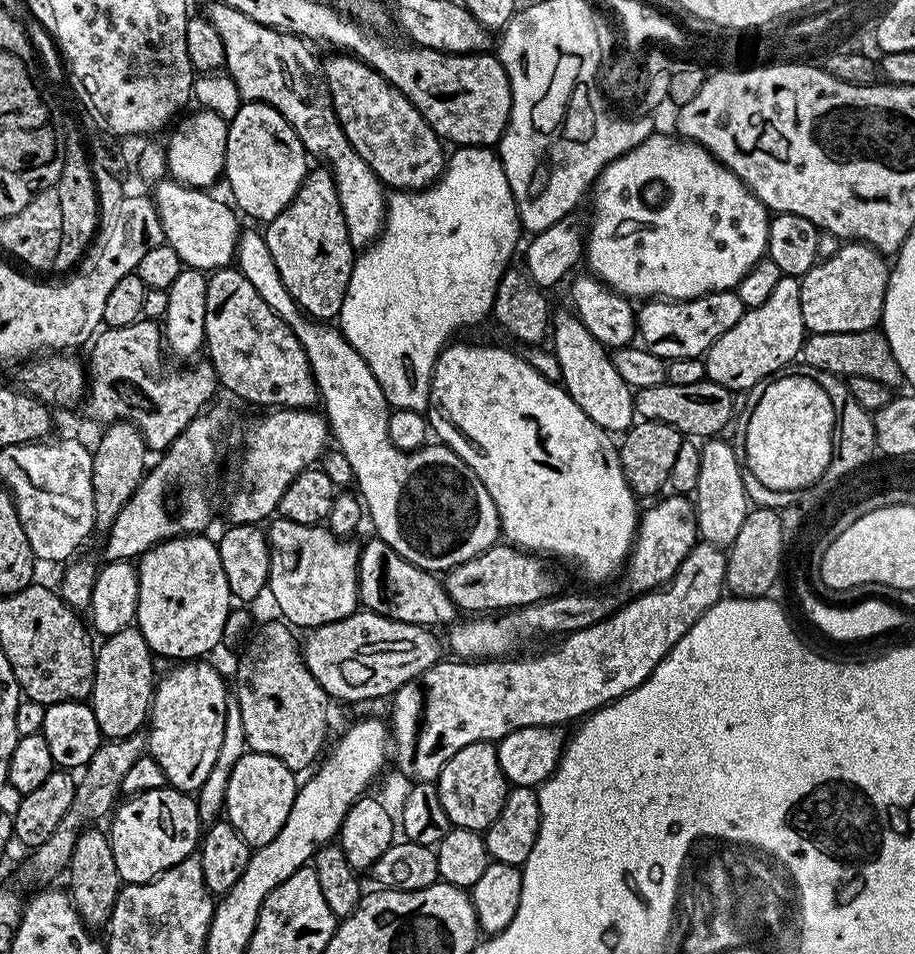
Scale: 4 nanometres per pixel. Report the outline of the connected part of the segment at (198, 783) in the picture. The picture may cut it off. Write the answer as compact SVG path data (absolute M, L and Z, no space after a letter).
M180 662L159 677L146 725L147 755L162 766L162 774L171 787L189 794L199 792L210 770L214 770L230 699L229 685L224 685L219 670L204 663L208 662Z

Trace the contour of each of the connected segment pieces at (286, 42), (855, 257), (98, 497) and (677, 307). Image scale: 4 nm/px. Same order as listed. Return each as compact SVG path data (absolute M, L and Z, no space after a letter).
M223 2L210 5L206 9L206 15L214 30L218 30L222 37L222 46L226 50L226 72L238 86L241 101L265 104L278 110L278 114L282 114L282 118L290 122L294 134L298 134L309 157L321 156L325 160L321 161L336 183L342 218L346 218L346 230L350 234L353 249L367 248L384 227L386 188L376 177L374 170L370 170L370 166L362 162L358 150L350 146L338 122L338 114L334 114L321 61L316 61L315 54L308 49L311 47L301 37L262 26L262 22L246 18L246 14Z
M859 242L841 243L840 249L829 260L820 260L800 280L802 298L802 322L809 333L814 332L853 332L876 328L884 315L884 299L888 289L890 264L885 253Z
M127 419L117 420L116 423L107 425L103 431L104 433L96 440L96 448L94 444L91 449L92 497L96 515L95 527L107 530L114 522L114 518L118 518L118 514L124 509L125 502L132 499L137 486L144 481L150 449L145 444L139 428Z
M734 290L707 292L693 300L649 300L636 314L638 340L643 347L665 362L678 358L703 357L709 346L722 338L722 334L726 334L726 330L730 330L738 318L742 318L745 310L742 298L738 298Z

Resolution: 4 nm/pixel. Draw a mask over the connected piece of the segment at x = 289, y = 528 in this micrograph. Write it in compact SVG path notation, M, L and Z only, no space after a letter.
M283 518L273 519L271 524L272 529L269 527L266 532L270 550L267 591L272 592L272 600L281 612L277 613L289 625L311 630L357 611L361 545L355 544L355 539L334 535L327 526L299 524Z

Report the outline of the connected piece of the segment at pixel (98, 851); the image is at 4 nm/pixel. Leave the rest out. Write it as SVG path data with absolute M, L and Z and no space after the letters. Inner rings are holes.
M89 826L81 832L78 842L74 842L74 854L66 869L72 905L89 930L103 929L107 925L122 887L109 833L99 832L98 829L99 827Z

